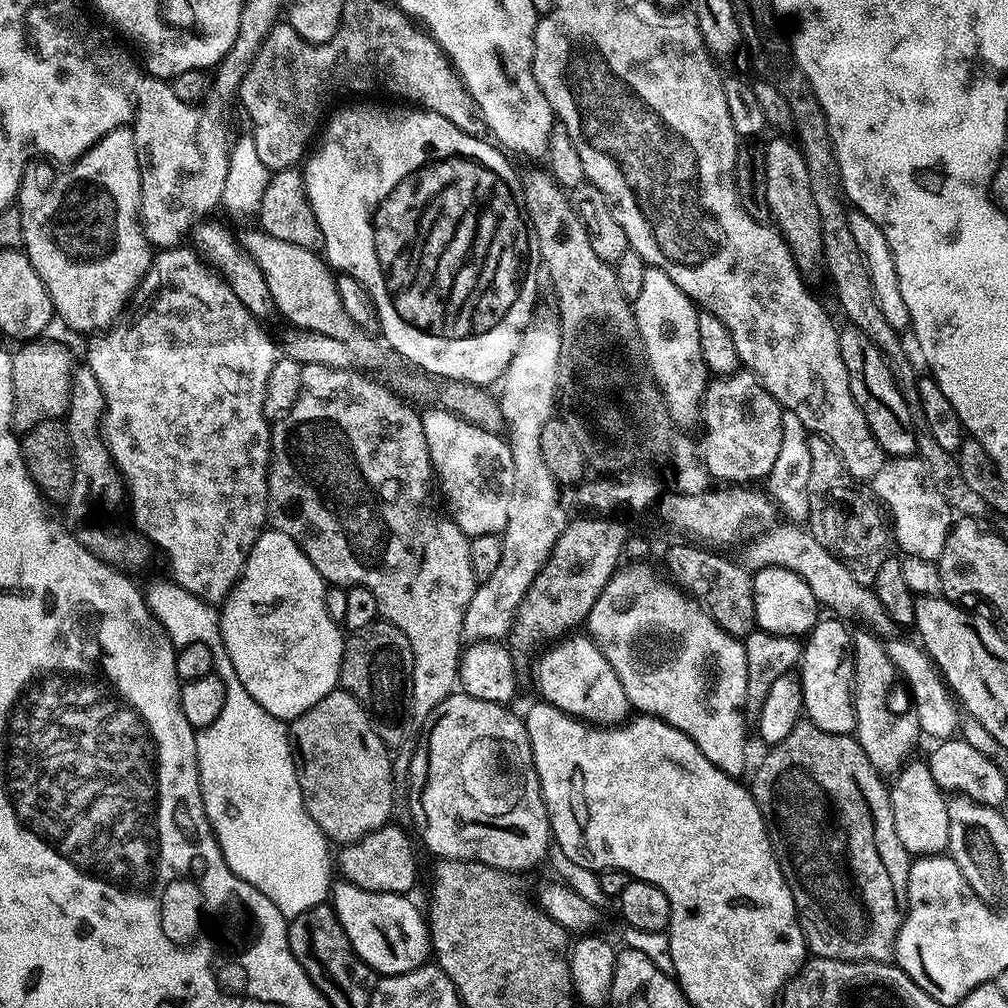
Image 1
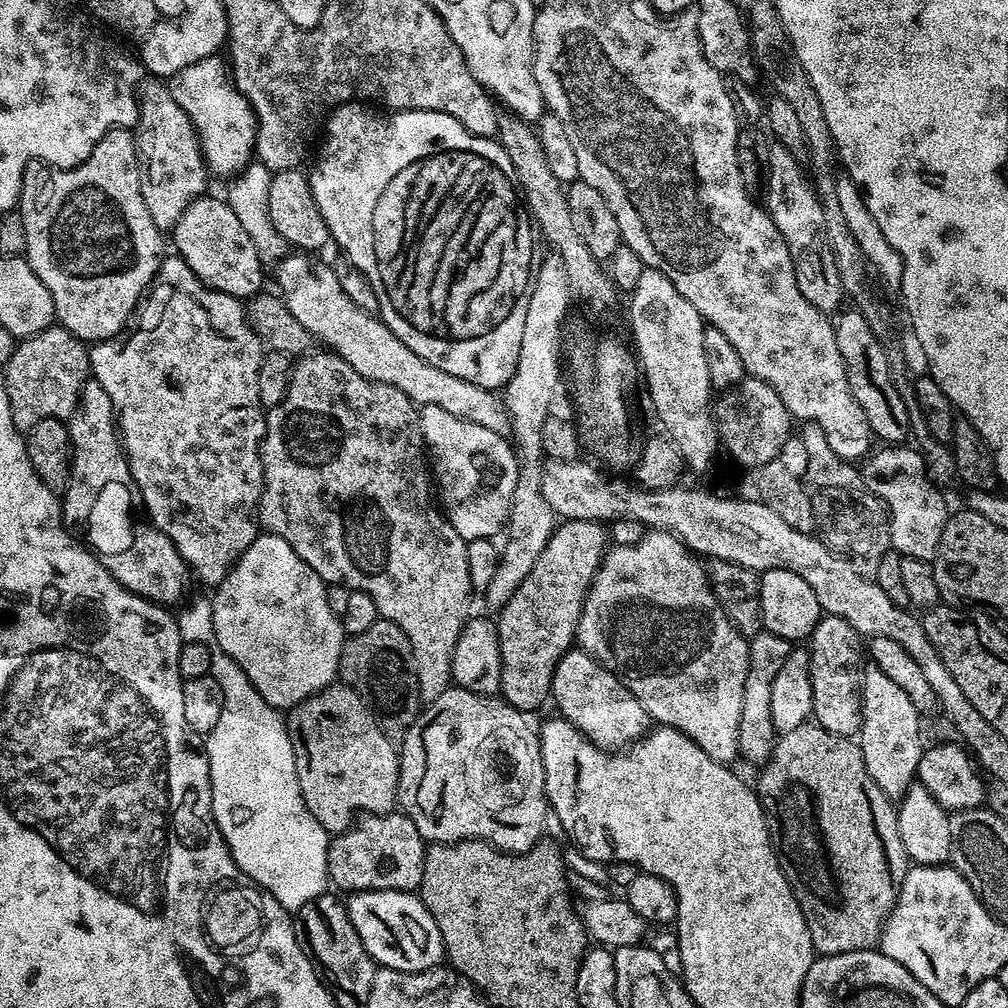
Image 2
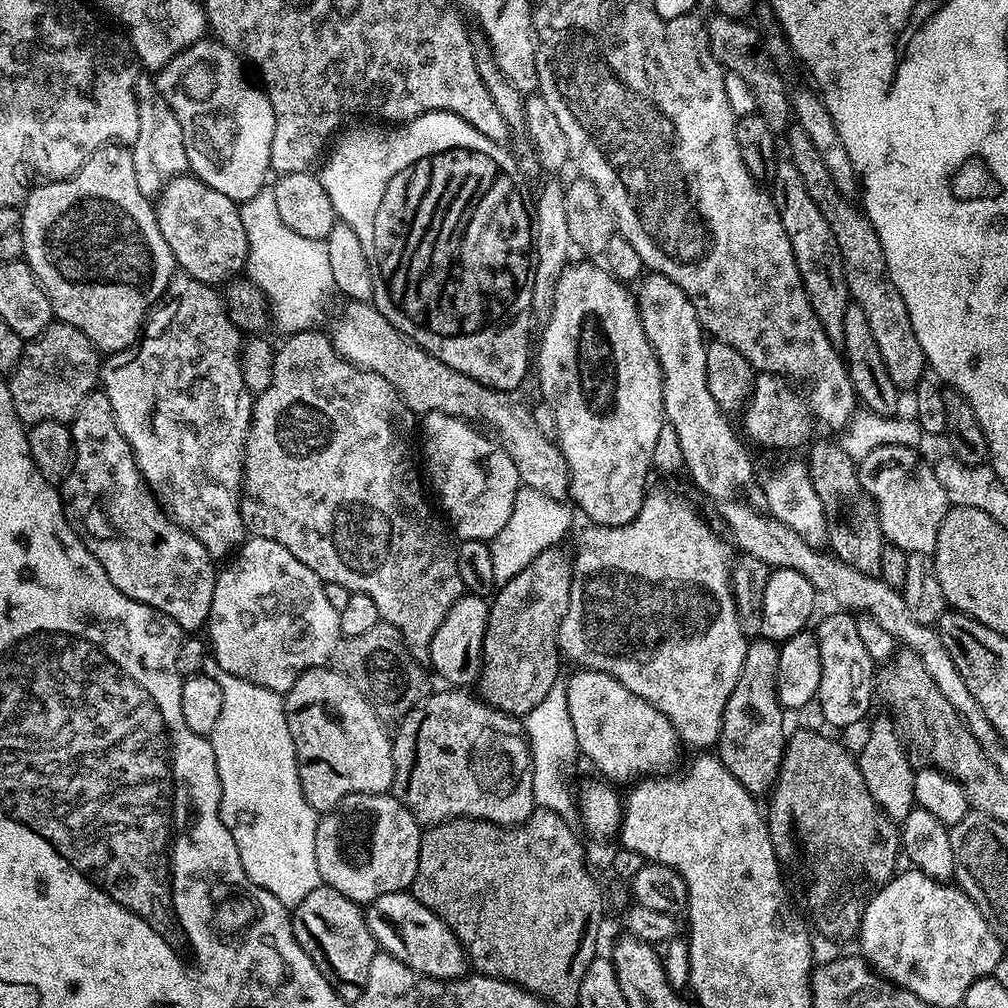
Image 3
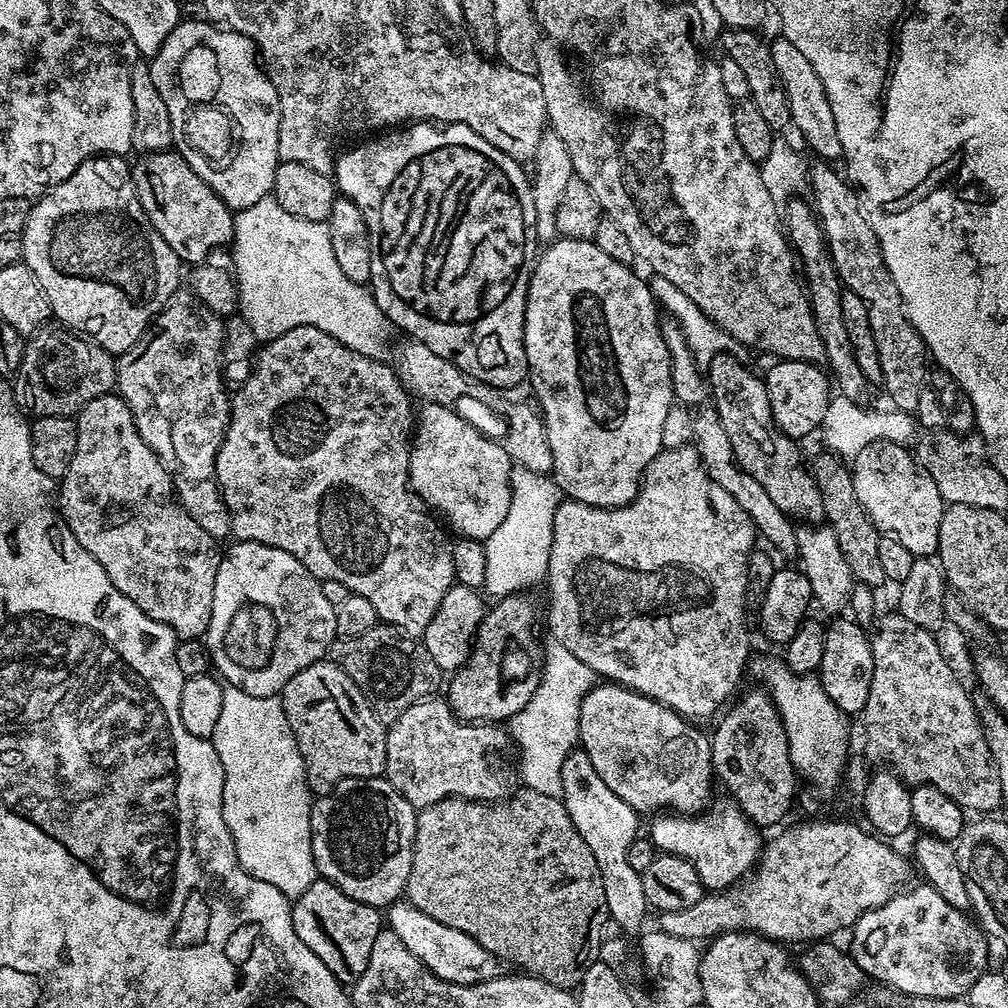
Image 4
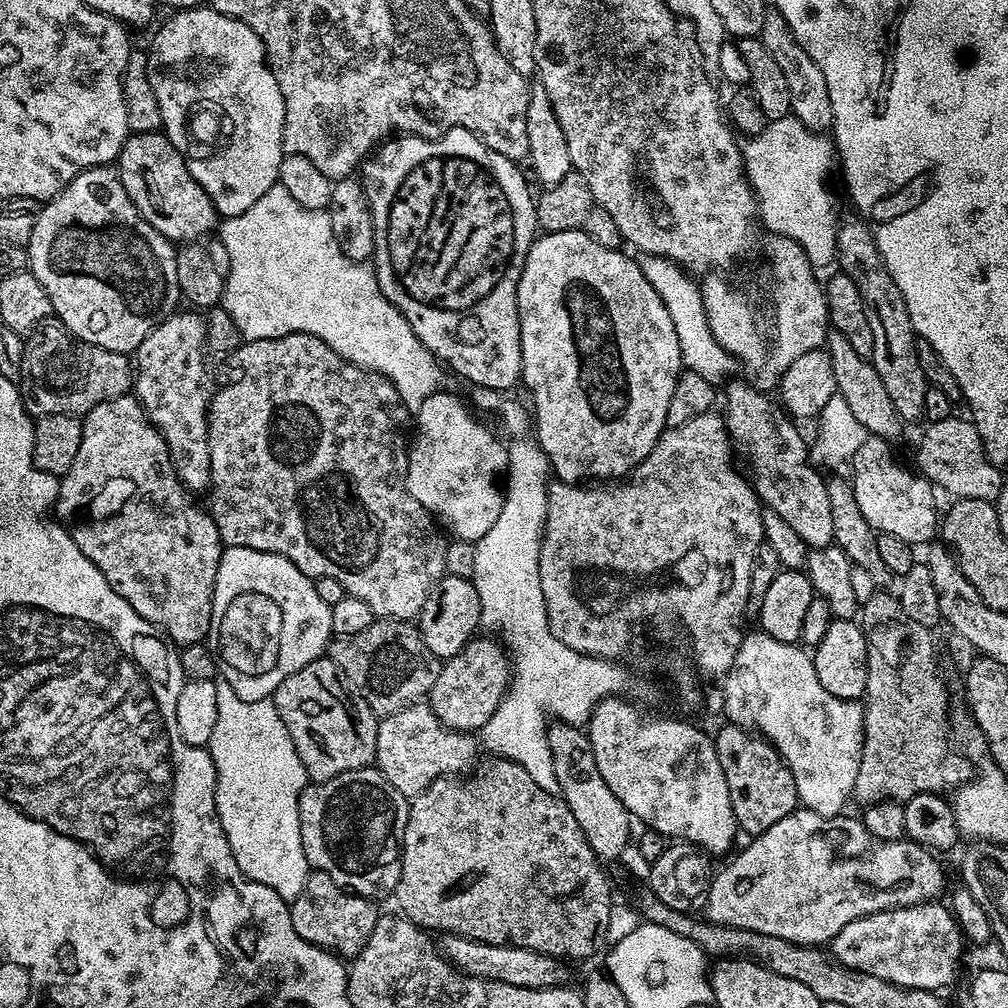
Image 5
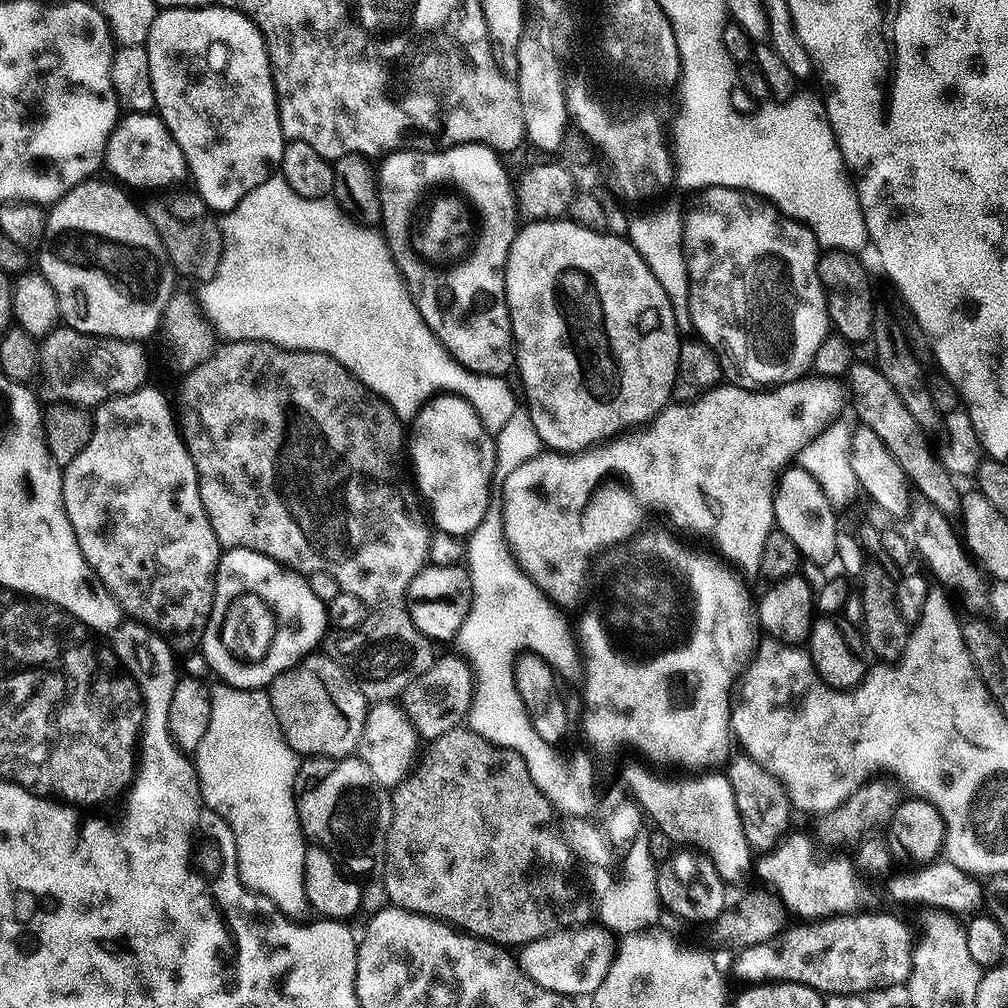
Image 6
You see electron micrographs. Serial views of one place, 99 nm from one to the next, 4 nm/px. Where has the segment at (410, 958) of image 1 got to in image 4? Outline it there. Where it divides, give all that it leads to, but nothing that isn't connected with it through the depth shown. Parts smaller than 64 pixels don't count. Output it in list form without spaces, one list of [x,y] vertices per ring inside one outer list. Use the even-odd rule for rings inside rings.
[[[397,902],[387,909],[387,927],[400,939],[424,965],[438,978],[455,984],[481,984],[487,980],[495,980],[502,972],[502,961],[490,954],[490,950],[482,950],[470,934],[462,934],[462,930],[454,930],[450,926],[442,926],[442,922],[434,922],[430,914],[422,914],[414,905]]]

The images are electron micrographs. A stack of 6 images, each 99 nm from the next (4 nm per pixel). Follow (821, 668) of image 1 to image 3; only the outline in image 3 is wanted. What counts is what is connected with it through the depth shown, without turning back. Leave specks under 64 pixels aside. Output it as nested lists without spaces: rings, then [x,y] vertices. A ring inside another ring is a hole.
[[[832,610],[828,617],[814,628],[818,638],[818,650],[822,650],[822,682],[818,705],[824,720],[836,728],[848,728],[856,724],[872,708],[874,696],[874,662],[866,654],[866,646],[858,634],[856,616],[847,610]]]

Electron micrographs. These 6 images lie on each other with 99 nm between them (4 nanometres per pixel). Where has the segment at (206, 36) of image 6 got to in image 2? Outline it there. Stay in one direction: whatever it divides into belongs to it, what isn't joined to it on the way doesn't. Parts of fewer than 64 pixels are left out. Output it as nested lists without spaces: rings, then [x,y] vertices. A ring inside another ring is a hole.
[[[219,55],[208,56],[200,59],[196,64],[185,65],[182,70],[173,73],[167,81],[171,97],[174,98],[178,106],[182,107],[195,126],[196,134],[200,140],[201,152],[204,155],[204,162],[209,171],[216,177],[235,177],[237,173],[251,163],[256,141],[256,116],[249,106],[248,99],[245,98],[235,88],[231,80],[227,65],[220,60]]]

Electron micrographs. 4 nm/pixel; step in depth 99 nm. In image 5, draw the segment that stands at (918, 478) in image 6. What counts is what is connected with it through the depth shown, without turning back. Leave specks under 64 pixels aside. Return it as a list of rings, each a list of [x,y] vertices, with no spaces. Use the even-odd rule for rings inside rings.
[[[835,330],[828,333],[826,350],[830,354],[830,366],[834,366],[837,393],[846,398],[846,406],[850,406],[854,418],[862,422],[865,433],[896,442],[902,421],[894,410],[894,402],[890,402],[890,394],[886,394],[886,386],[882,386],[882,378],[878,378],[878,370],[872,365],[871,359],[858,354],[858,350],[854,350],[854,346],[850,346],[850,342],[846,342],[846,338],[842,338],[842,334]]]

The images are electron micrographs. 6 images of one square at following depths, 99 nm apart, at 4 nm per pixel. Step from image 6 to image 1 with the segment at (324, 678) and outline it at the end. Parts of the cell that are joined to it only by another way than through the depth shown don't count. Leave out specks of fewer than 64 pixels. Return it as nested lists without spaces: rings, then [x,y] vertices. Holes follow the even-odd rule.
[[[337,690],[290,724],[292,757],[304,805],[310,818],[336,846],[358,842],[393,819],[393,757],[371,719],[369,709],[349,692]]]

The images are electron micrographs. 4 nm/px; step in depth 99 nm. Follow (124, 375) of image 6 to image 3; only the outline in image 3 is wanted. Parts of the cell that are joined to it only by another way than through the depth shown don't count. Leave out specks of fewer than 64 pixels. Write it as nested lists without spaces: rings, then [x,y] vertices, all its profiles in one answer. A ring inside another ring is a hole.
[[[59,322],[49,324],[41,336],[25,343],[22,358],[10,373],[8,389],[20,423],[31,426],[47,420],[71,421],[82,406],[82,398],[97,391],[101,367],[101,353],[82,330]]]

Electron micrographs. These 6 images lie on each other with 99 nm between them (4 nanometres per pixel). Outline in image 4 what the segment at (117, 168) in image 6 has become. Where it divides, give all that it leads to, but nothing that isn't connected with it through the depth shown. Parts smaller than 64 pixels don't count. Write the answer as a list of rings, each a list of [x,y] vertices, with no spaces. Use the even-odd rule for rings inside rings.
[[[175,150],[145,152],[137,164],[131,165],[132,181],[142,202],[142,210],[150,218],[154,230],[176,252],[185,265],[199,266],[209,259],[215,248],[232,238],[233,210],[191,169]]]

